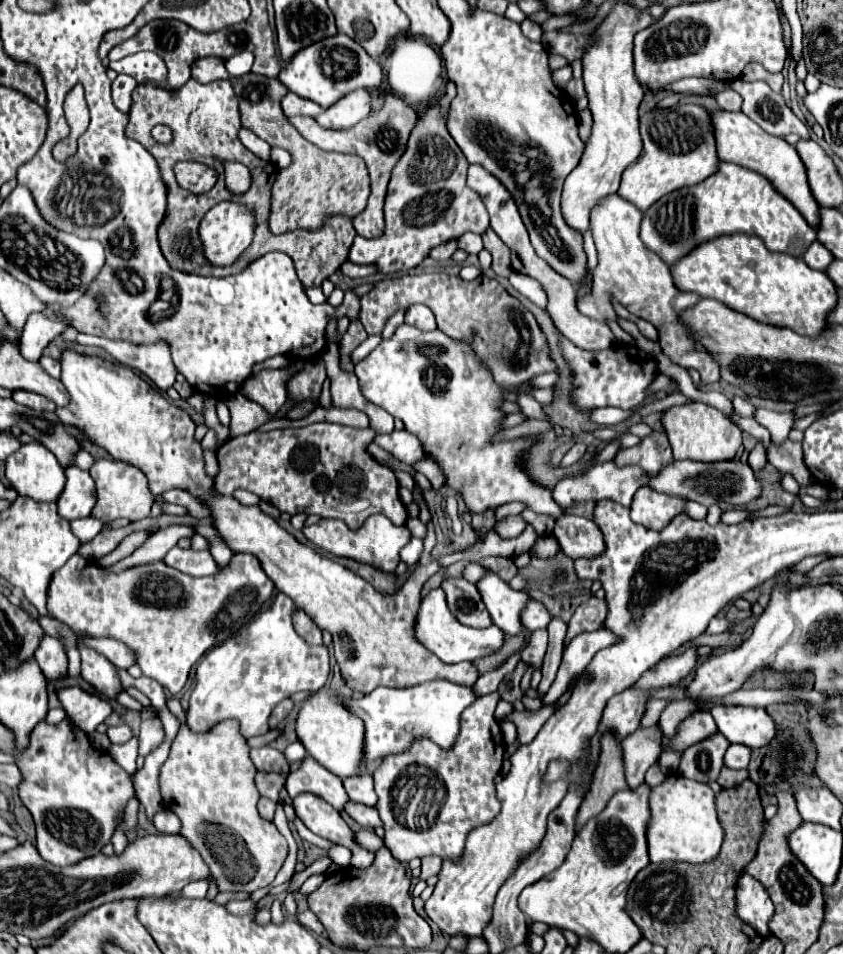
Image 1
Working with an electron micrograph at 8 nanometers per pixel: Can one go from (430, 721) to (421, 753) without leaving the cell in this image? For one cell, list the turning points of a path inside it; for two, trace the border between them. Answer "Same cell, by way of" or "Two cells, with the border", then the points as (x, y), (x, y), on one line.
Two cells, with the border (402, 754), (424, 738), (428, 739), (428, 742), (436, 743), (436, 746), (443, 749)

